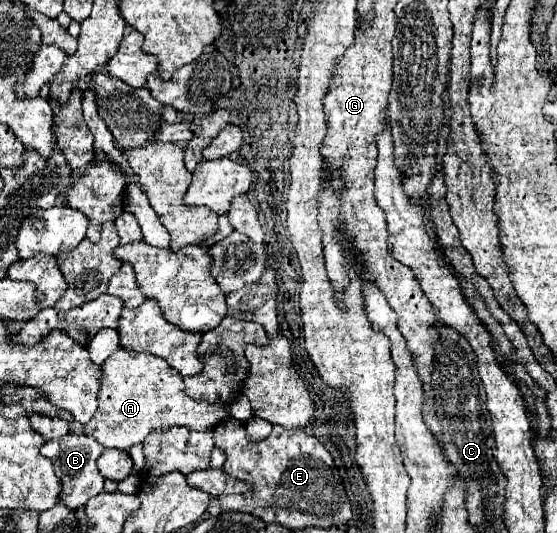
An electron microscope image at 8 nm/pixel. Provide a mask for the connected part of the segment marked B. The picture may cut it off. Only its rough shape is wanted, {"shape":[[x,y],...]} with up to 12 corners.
{"shape":[[66,433],[40,449],[64,483],[60,497],[78,509],[102,493],[96,459],[104,447]]}

